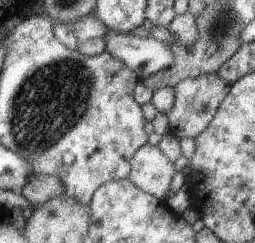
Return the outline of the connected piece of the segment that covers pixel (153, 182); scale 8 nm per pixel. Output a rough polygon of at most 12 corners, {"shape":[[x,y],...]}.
{"shape":[[145,143],[131,157],[128,179],[167,200],[174,164],[158,145]]}

